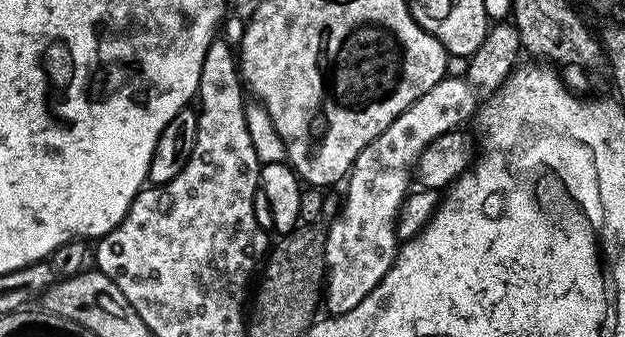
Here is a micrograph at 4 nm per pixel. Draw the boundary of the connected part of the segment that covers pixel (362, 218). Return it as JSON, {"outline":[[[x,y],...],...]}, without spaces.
{"outline":[[[512,22],[490,26],[483,45],[468,60],[465,79],[446,77],[427,89],[419,101],[399,113],[399,117],[395,117],[379,137],[372,139],[359,157],[355,157],[344,184],[340,211],[326,230],[323,307],[329,310],[326,312],[330,316],[355,309],[355,305],[379,285],[387,269],[391,269],[399,246],[397,211],[411,190],[409,179],[411,183],[417,158],[423,149],[440,135],[458,130],[468,119],[470,122],[482,102],[496,93],[513,74],[520,55],[523,55],[521,38]]]}

